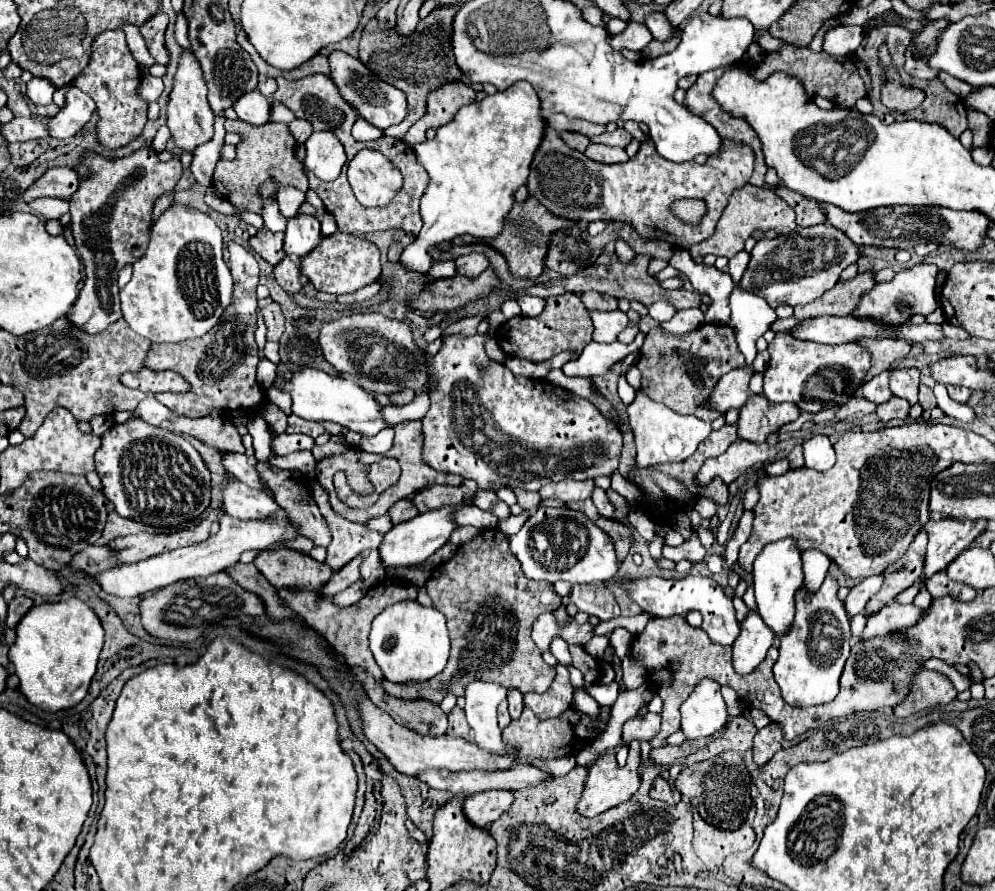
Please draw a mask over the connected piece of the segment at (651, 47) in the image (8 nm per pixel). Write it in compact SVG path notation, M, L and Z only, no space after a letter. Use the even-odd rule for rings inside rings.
M678 29L678 35L676 35L674 39L668 39L668 41L664 41L664 43L652 39L652 41L646 45L646 49L642 51L642 55L644 55L644 57L658 57L658 55L662 55L662 53L666 53L666 51L672 51L672 49L680 43L680 37L682 37L682 29Z

